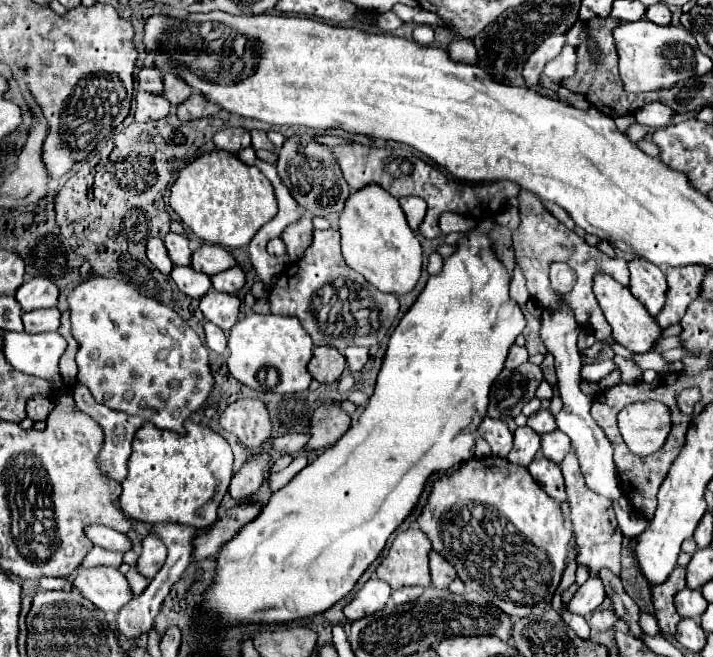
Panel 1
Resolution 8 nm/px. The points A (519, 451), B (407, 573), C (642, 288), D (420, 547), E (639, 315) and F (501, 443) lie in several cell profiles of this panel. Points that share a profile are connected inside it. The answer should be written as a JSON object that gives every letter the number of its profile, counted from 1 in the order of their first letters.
{"A":1,"B":2,"C":3,"D":2,"E":4,"F":5}

